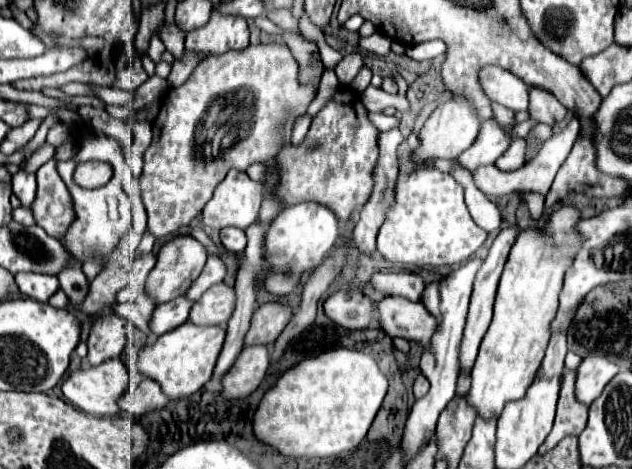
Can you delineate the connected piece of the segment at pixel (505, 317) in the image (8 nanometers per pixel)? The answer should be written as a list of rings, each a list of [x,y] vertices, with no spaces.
[[[559,208],[551,220],[549,226],[545,228],[549,234],[549,242],[541,238],[537,228],[527,228],[519,234],[515,246],[511,248],[509,260],[505,264],[505,270],[499,280],[499,290],[497,290],[497,300],[495,300],[495,310],[493,310],[493,322],[481,342],[477,362],[471,372],[471,390],[467,394],[467,404],[477,410],[477,416],[483,420],[499,418],[507,402],[523,400],[527,388],[535,380],[535,372],[541,366],[547,342],[549,342],[549,322],[553,314],[557,312],[559,306],[559,292],[561,292],[561,282],[565,274],[565,266],[569,266],[569,258],[573,258],[573,238],[569,238],[569,230],[579,222],[579,212],[575,208]]]

